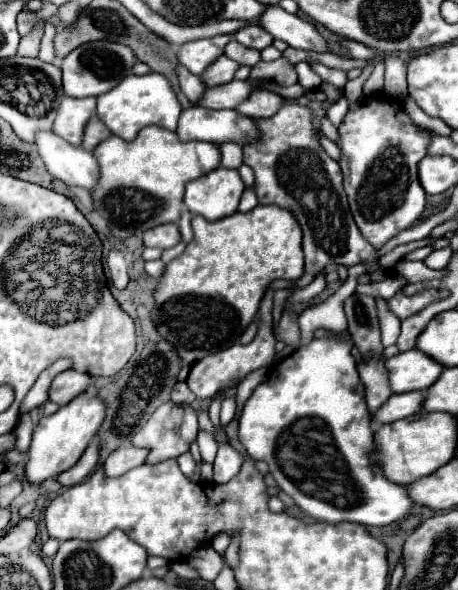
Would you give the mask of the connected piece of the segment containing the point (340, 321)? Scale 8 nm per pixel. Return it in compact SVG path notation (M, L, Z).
M378 262L358 264L348 267L348 281L326 301L316 307L308 307L304 315L300 315L300 329L302 329L302 343L306 345L312 341L316 329L332 329L336 333L344 333L348 329L348 321L344 317L344 299L350 297L358 285L356 277L365 273L373 273L380 267Z

